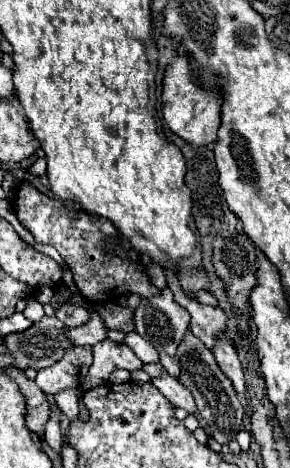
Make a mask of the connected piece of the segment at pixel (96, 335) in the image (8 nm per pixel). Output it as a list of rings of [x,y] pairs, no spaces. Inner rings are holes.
[[[88,307],[88,313],[90,313],[90,319],[82,327],[74,327],[74,329],[64,327],[64,333],[68,333],[68,337],[74,345],[96,345],[96,343],[104,341],[108,335],[108,329],[106,329],[104,321],[100,319],[100,315],[92,307]]]

